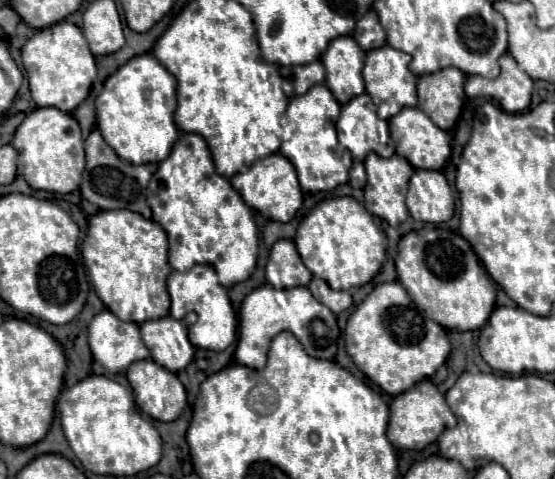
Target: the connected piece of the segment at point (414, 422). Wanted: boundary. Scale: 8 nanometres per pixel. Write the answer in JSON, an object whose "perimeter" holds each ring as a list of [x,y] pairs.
{"perimeter":[[[430,380],[418,382],[408,392],[392,398],[389,405],[388,440],[402,450],[424,450],[428,444],[436,442],[436,438],[458,424],[456,416],[450,412],[444,396]]]}

